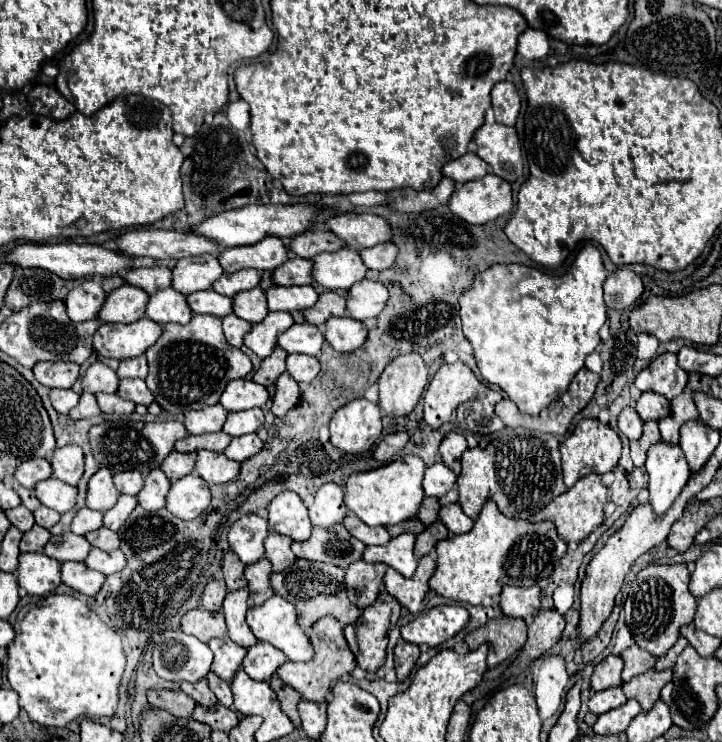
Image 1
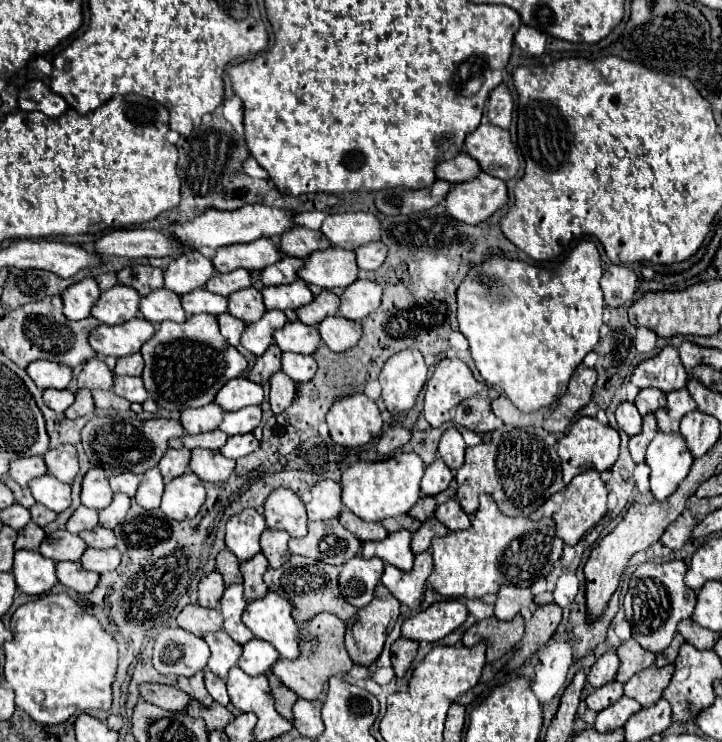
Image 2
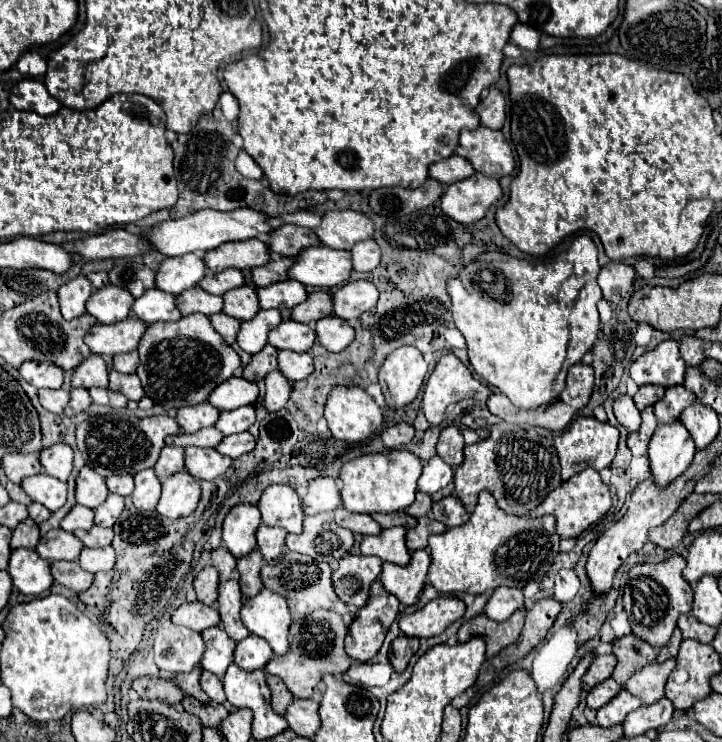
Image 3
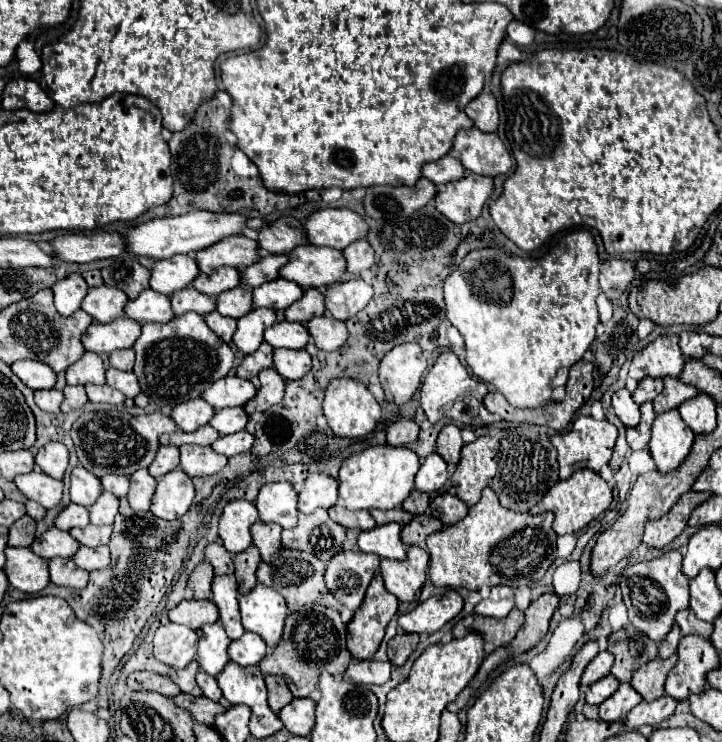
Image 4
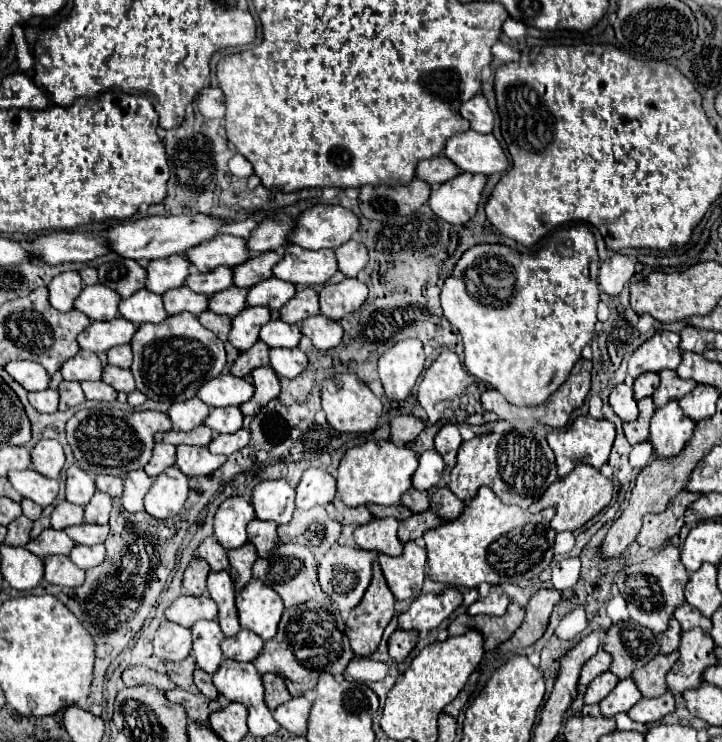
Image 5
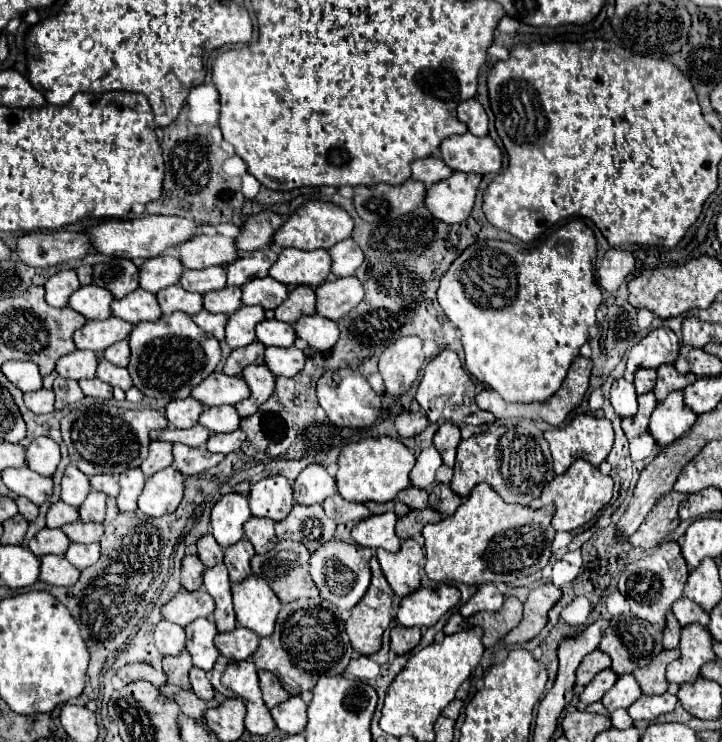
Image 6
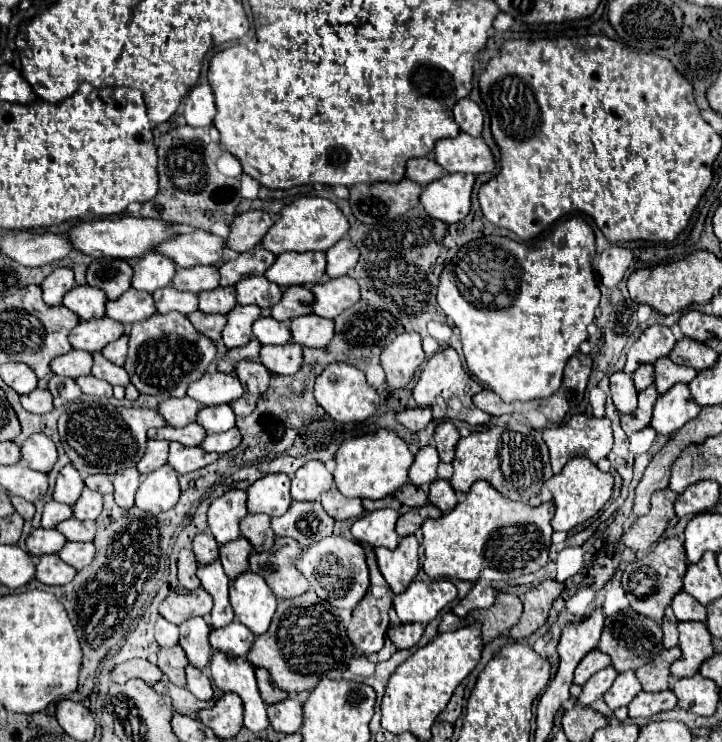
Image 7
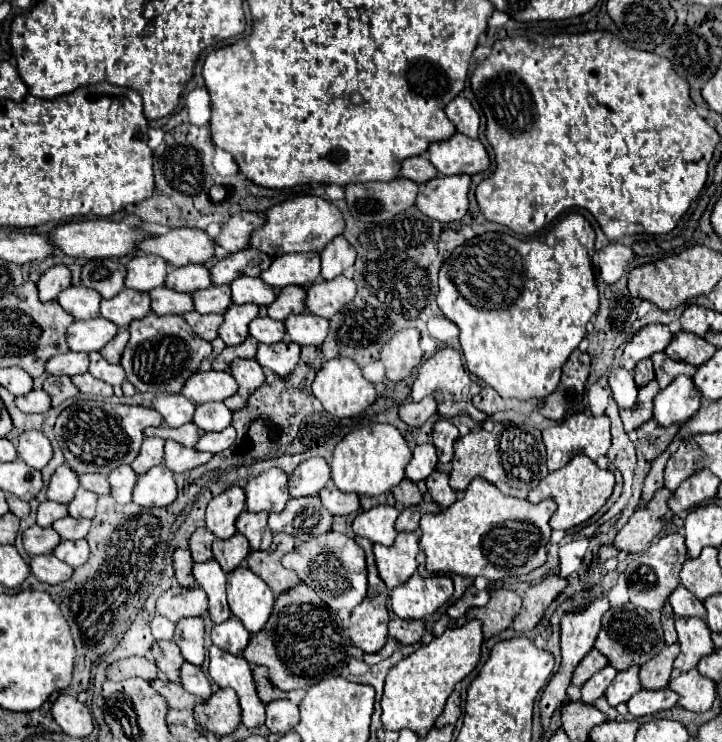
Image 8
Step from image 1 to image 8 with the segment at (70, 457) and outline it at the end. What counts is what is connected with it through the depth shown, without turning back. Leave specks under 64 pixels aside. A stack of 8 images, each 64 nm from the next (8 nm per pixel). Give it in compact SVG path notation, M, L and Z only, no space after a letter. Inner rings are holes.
M30 430L24 432L18 440L18 456L32 468L42 470L54 456L52 452L52 444L50 440L38 432L38 430Z

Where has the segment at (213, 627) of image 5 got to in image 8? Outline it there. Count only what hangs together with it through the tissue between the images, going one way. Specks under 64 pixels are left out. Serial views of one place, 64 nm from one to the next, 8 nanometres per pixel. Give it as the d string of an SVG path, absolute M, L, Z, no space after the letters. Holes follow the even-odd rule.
M184 618L176 624L174 642L180 646L186 662L202 666L206 658L204 648L204 620L202 618Z

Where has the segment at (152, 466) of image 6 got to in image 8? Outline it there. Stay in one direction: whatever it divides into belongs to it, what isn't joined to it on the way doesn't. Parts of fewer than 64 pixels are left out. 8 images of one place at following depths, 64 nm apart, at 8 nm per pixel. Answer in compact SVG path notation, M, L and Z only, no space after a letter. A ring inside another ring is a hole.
M144 438L140 456L132 462L132 468L136 474L144 474L152 466L158 466L162 462L164 462L164 440L162 438Z

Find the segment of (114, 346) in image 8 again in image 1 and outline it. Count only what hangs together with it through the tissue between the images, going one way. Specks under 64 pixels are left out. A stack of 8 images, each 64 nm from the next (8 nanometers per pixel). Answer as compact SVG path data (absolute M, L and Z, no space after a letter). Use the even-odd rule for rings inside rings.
M144 356L122 360L116 374L118 378L144 378L148 374L148 362L144 360Z

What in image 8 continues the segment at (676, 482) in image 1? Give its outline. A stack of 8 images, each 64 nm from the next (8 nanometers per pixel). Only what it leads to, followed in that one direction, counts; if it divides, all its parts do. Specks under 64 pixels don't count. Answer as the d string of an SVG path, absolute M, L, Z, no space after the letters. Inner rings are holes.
M678 376L674 384L660 390L654 398L654 420L658 426L668 428L672 424L684 424L700 410L702 396L696 392L692 378Z

